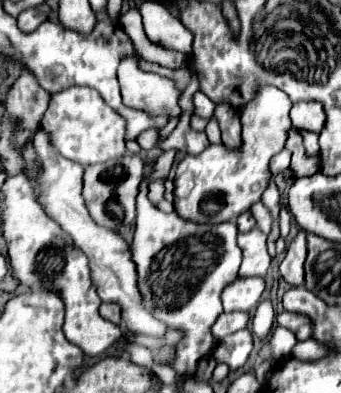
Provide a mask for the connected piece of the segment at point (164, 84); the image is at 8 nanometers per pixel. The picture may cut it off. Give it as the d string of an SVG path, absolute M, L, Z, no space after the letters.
M138 55L120 63L118 81L124 105L144 109L148 113L168 113L170 117L180 115L180 91L174 81L138 69Z

